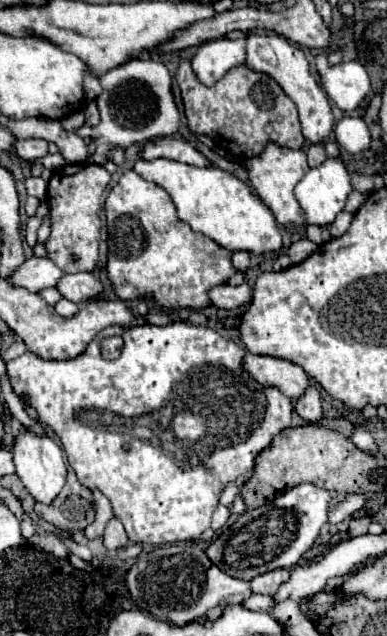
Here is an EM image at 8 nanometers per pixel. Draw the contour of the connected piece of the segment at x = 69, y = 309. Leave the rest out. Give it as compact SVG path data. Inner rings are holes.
M62 299L62 301L58 301L56 303L56 313L58 315L62 315L62 317L66 317L66 319L70 319L70 317L74 317L74 313L78 313L78 305L76 303L72 303L72 301L68 301L68 299Z

